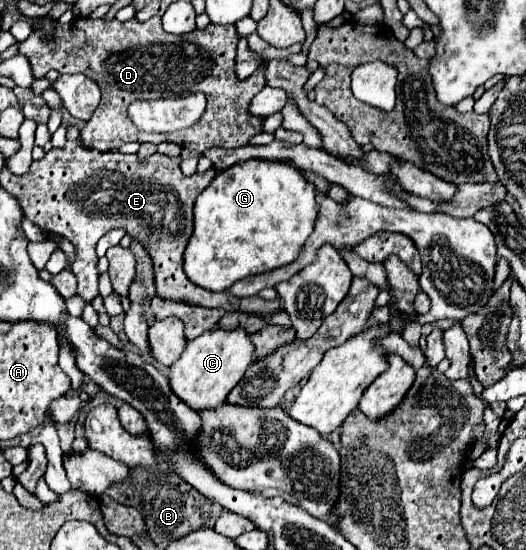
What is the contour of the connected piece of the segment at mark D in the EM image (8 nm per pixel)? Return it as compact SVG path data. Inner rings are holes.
M157 16L147 22L73 18L69 24L55 22L53 36L33 30L25 42L19 42L19 54L27 56L35 78L43 78L49 70L57 70L59 74L79 72L99 84L105 116L93 116L81 130L83 144L87 148L109 152L125 142L175 142L181 148L203 154L209 148L245 146L255 134L261 132L263 118L251 116L247 106L265 86L263 70L255 70L255 74L243 82L235 78L237 42L239 38L235 34L235 26L209 24L205 30L175 36L163 32ZM193 92L205 94L207 110L203 112L203 118L187 130L149 134L137 130L127 116L127 106L139 98L171 98Z

